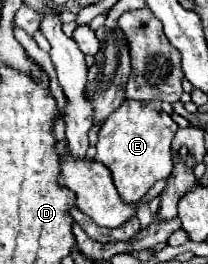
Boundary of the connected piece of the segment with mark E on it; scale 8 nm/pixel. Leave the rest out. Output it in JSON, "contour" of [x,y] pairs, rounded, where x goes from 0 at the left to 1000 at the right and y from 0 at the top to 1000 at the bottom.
{"contour":[[[606,375],[519,458],[500,458],[471,496],[462,542],[462,610],[510,625],[538,655],[548,701],[596,754],[596,769],[654,769],[683,754],[712,716],[769,686],[808,678],[827,655],[827,564],[817,542],[837,527],[856,473],[827,458],[808,428],[769,413],[769,390],[683,390]]]}

